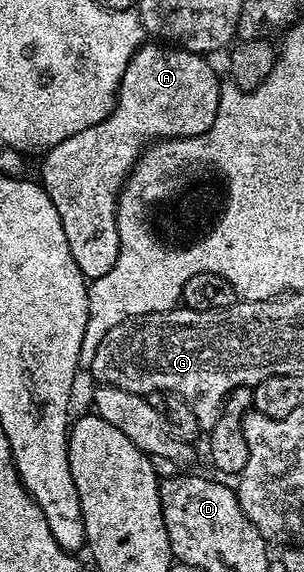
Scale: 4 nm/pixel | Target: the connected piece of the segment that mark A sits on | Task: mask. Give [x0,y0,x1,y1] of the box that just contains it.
[38,44,222,278]

